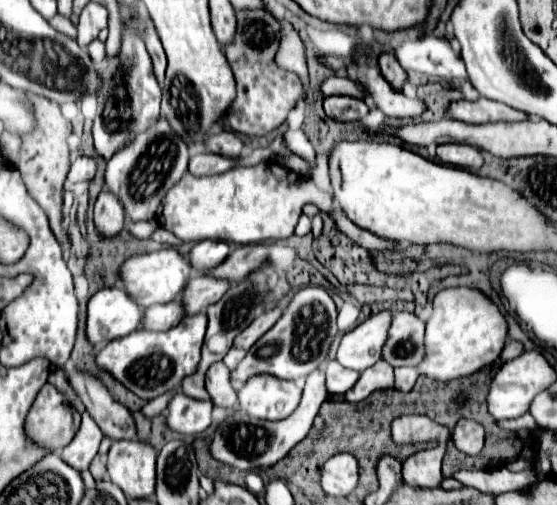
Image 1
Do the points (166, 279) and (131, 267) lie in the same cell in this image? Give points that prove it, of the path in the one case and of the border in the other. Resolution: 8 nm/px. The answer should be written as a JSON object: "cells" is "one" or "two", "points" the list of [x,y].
{"cells":"one","points":[[149,277]]}

